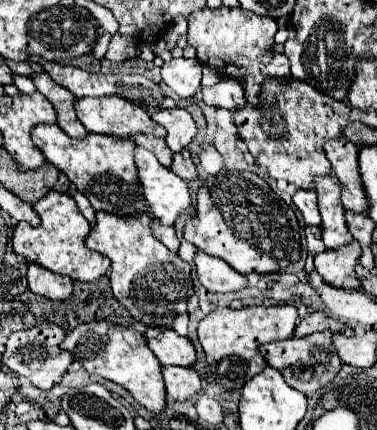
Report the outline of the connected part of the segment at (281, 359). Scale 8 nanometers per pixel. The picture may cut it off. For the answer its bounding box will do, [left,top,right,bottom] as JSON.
[261,331,343,395]

